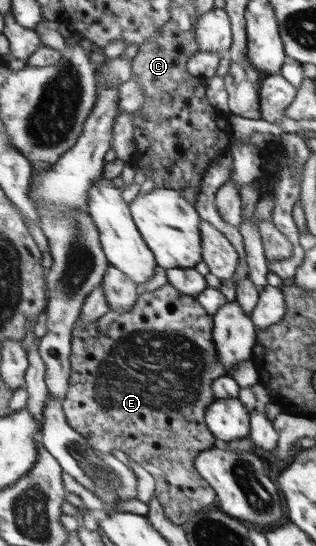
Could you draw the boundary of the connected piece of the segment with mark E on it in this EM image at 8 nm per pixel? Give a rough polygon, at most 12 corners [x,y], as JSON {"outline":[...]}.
{"outline":[[168,283],[72,332],[66,420],[157,479],[182,527],[228,375]]}

